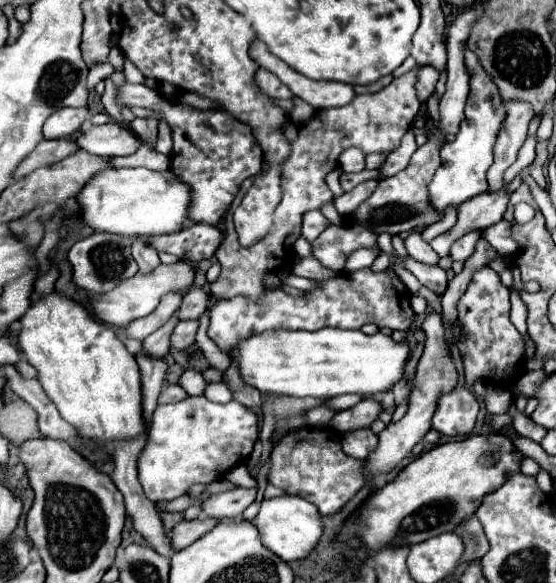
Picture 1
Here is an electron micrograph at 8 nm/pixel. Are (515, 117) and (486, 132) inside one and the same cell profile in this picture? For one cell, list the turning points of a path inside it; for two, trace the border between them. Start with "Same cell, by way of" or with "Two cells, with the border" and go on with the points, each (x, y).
Two cells, with the border (488, 192), (488, 172), (493, 163), (493, 148), (505, 119), (503, 100)

